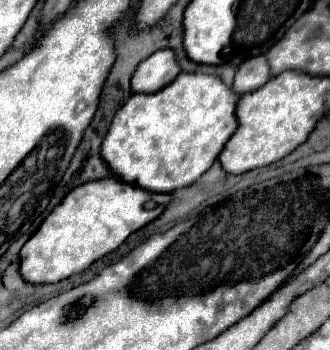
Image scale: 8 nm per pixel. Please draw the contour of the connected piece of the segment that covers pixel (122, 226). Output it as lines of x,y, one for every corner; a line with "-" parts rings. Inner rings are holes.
115,176
73,188
21,248
21,276
31,284
47,284
87,270
95,260
115,252
133,232
161,216
171,198
171,194
147,192

